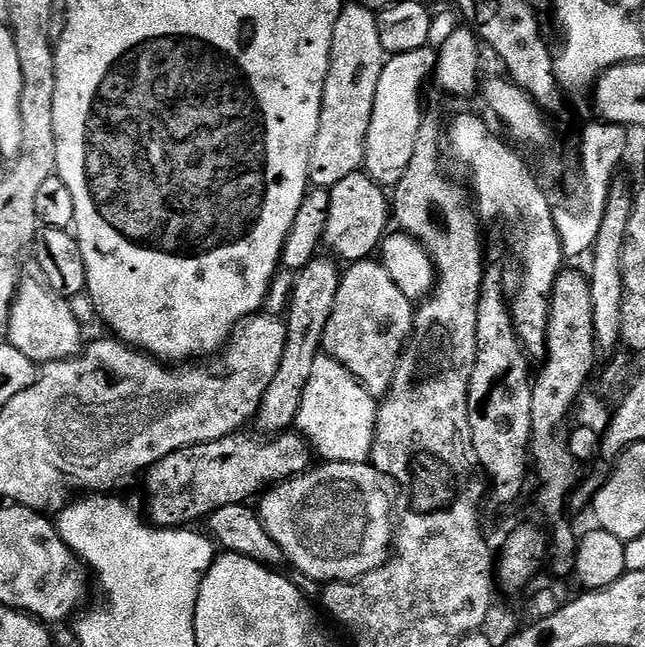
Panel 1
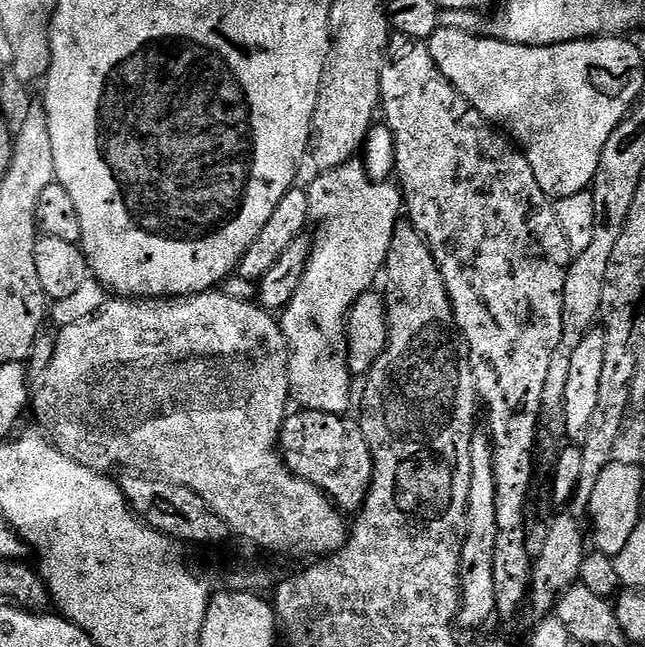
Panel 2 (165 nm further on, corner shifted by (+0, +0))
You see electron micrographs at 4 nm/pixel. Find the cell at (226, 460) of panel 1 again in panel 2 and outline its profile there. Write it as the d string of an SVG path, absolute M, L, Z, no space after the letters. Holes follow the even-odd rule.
M311 410L296 411L300 412L293 411L285 415L284 424L280 427L284 464L295 476L309 480L314 487L325 492L341 512L359 513L363 509L364 500L368 497L368 488L372 484L372 455L370 446L366 446L366 438L360 429L359 419L352 417L351 420L351 415L348 414L330 414Z

